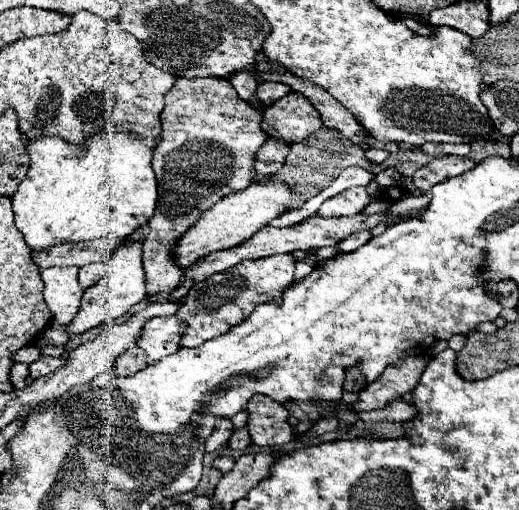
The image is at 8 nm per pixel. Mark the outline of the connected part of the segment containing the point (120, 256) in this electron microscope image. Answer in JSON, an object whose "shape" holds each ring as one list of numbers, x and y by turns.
{"shape":[[120,238,112,256,106,260,108,274,106,278,98,280,94,286,90,286,82,296,82,306,76,314,76,318,68,324,68,332,82,334,106,320,114,320,122,314,126,314,134,304,144,300,146,294,146,272,142,266,142,242,132,238]]}

